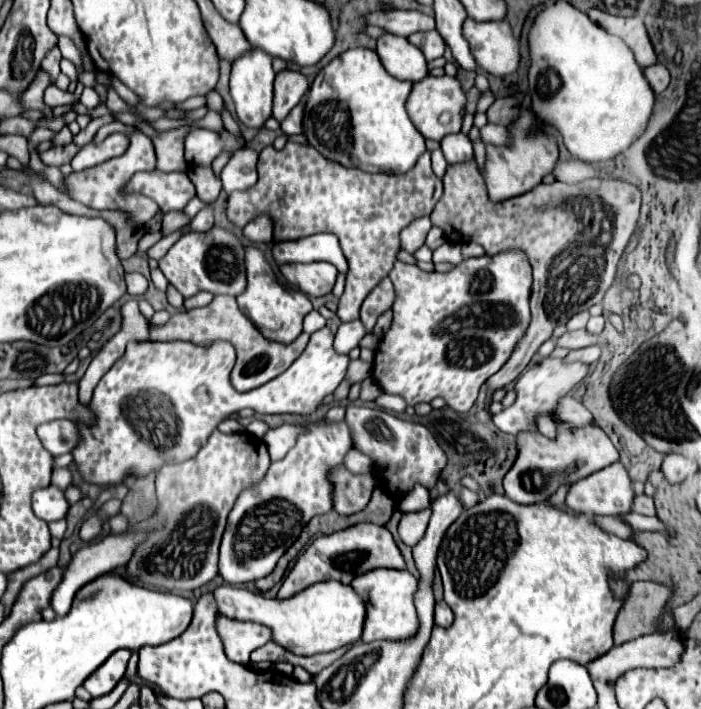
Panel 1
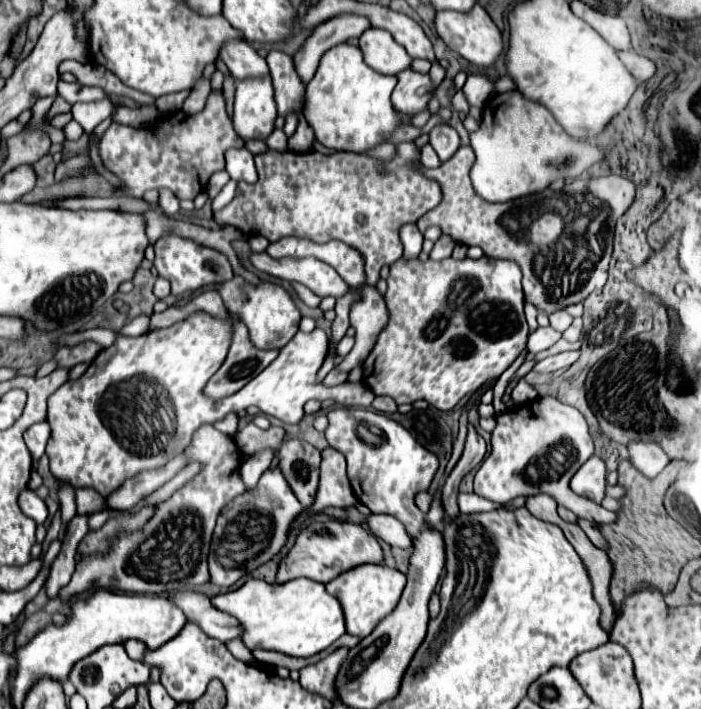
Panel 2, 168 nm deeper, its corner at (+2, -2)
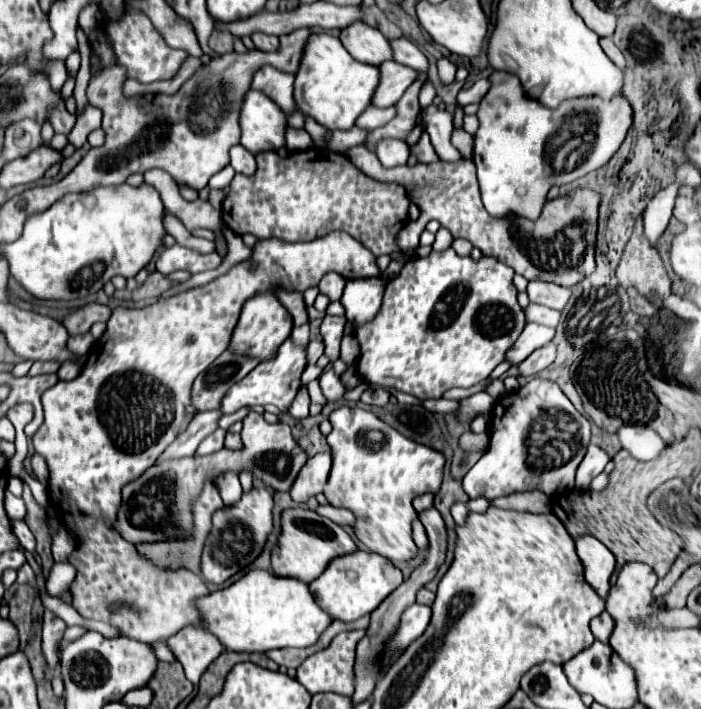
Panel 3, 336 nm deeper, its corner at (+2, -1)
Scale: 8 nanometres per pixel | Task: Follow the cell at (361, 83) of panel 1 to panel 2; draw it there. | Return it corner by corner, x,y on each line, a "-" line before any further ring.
347,42
337,44
323,54
315,76
305,86
303,116
315,130
315,138
321,144
335,150
365,152
385,142
381,132
391,132
401,124
391,104
395,84
395,76
385,76
369,68
363,62
363,54
357,46

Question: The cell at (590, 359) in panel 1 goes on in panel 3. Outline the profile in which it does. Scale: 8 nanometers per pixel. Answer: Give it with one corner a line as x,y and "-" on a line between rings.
553,343
537,349
531,353
529,359
525,359
521,365
519,365
519,371
521,375
537,375
539,371
547,369
557,357
557,347

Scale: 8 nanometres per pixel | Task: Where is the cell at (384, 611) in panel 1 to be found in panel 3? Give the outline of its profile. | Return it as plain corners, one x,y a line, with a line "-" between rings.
355,551
353,555
337,557
319,579
309,583
309,589
323,611
327,611
339,621
351,623
361,619
363,615
373,613
373,609
377,609
381,601
401,583
403,573
389,559
369,551

